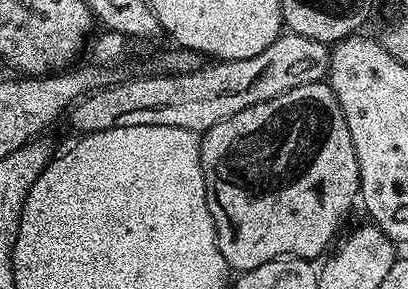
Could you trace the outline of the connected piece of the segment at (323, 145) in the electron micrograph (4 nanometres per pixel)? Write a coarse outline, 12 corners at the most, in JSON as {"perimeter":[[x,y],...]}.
{"perimeter":[[329,83],[216,122],[223,261],[314,262],[359,199]]}

